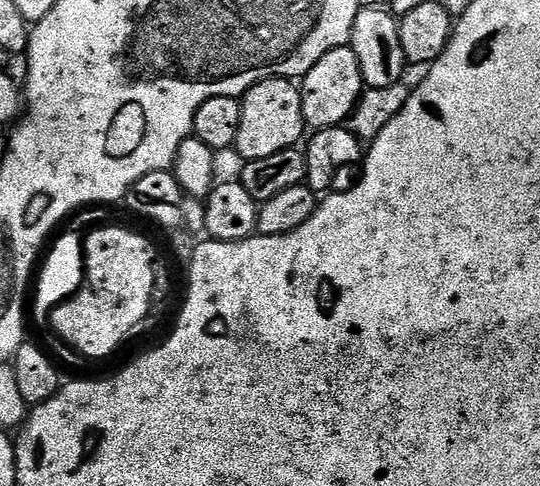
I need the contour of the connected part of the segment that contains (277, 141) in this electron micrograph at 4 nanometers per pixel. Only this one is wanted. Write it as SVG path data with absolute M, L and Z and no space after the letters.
M292 79L260 80L240 97L240 101L243 122L239 122L239 138L235 145L235 152L242 156L242 161L267 158L271 154L279 154L279 150L296 148L302 143L307 125L303 114L301 89Z

